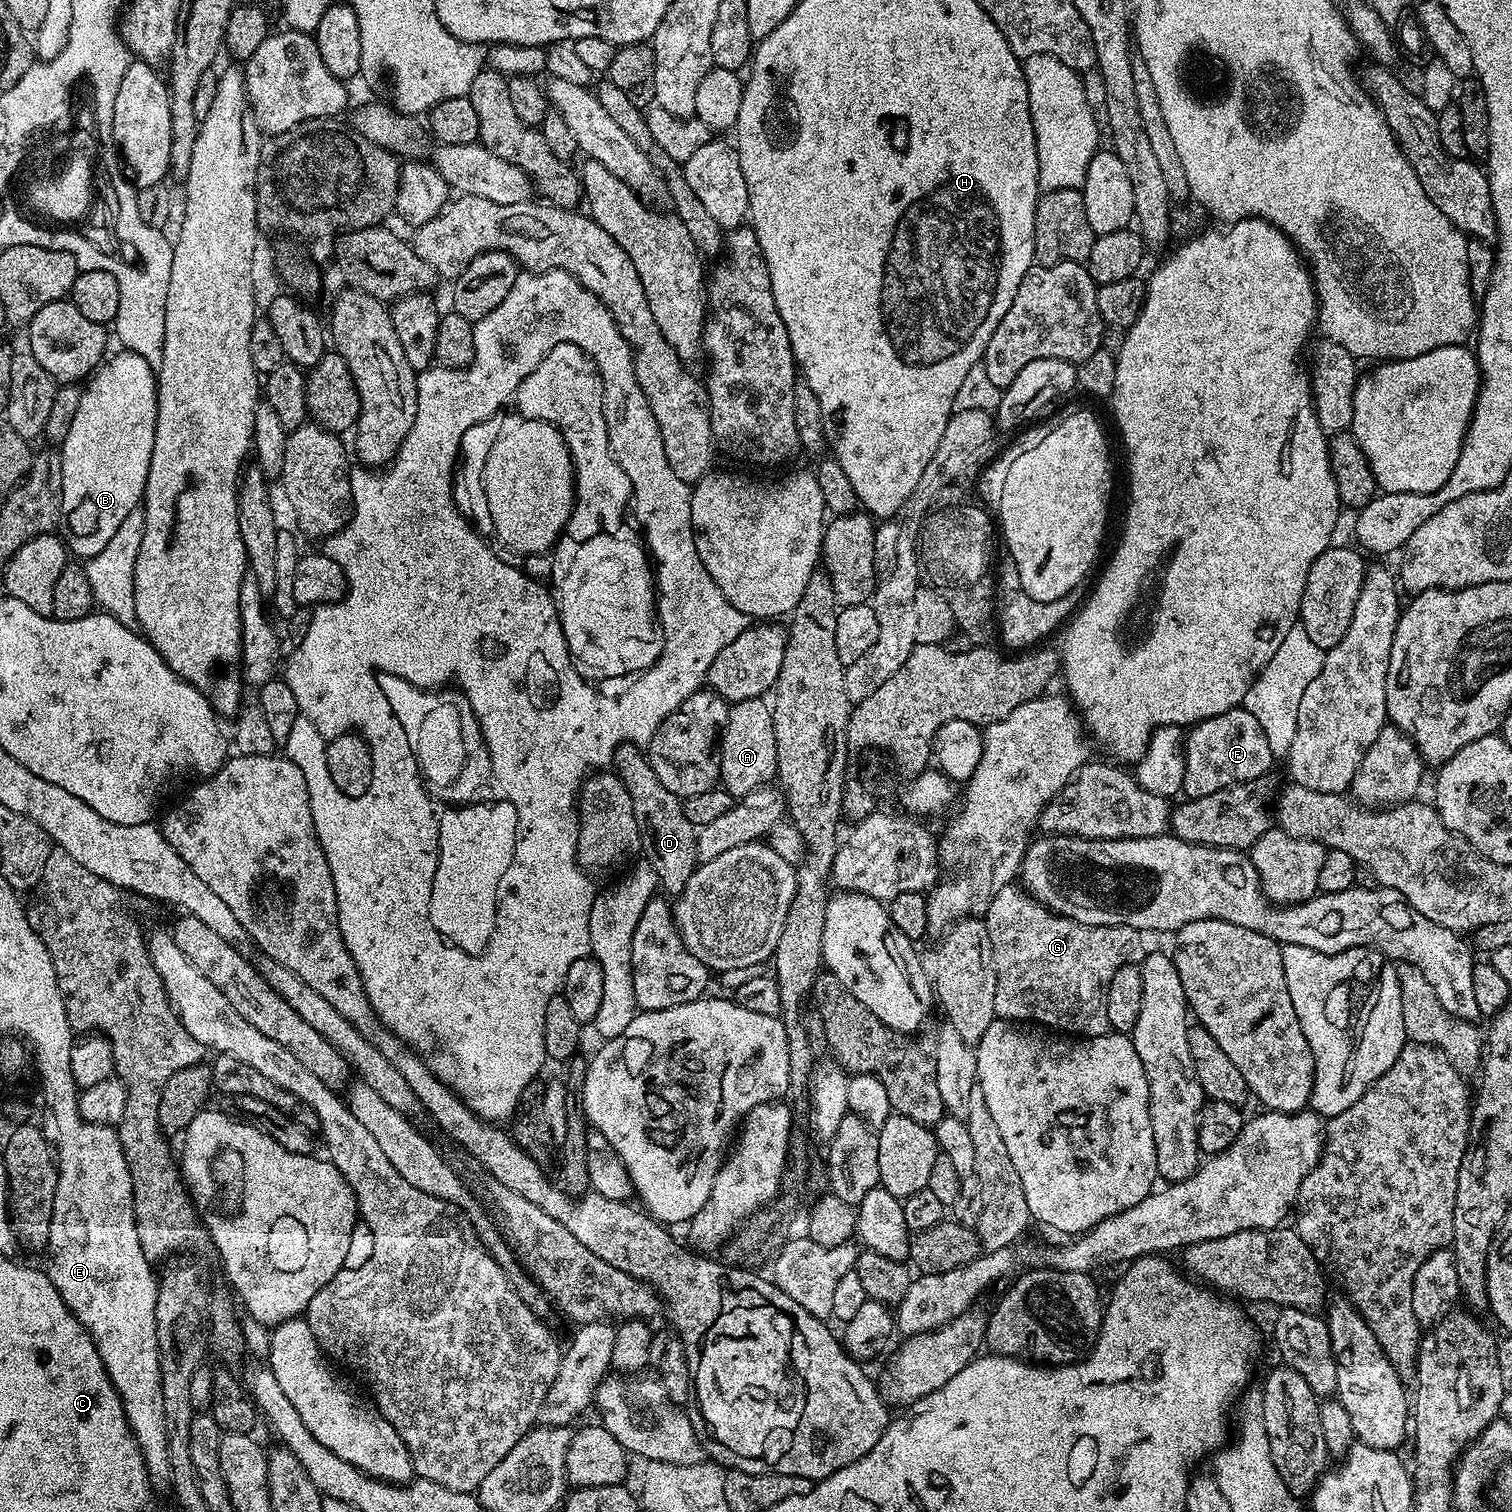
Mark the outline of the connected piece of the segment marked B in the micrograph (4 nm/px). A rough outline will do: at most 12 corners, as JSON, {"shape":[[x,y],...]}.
{"shape":[[120,350],[59,449],[73,557],[106,550],[144,498],[156,373]]}

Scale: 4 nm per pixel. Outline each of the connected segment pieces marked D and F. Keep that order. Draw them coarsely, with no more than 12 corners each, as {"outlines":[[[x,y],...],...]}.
{"outlines":[[[637,745],[614,772],[638,818],[642,859],[680,895],[696,865],[696,825]],[[1242,706],[1191,725],[1189,800],[1273,771],[1258,718]]]}

